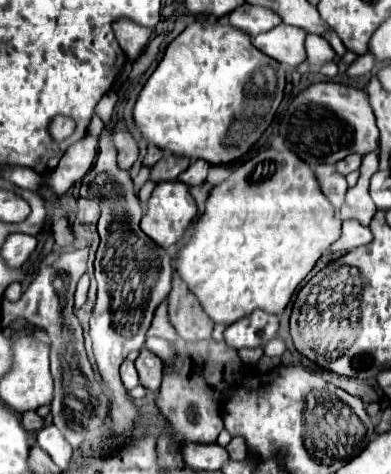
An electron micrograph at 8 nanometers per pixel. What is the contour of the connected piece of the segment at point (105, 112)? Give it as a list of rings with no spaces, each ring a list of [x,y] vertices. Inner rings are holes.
[[[110,90],[110,92],[108,92],[106,96],[102,96],[102,100],[98,102],[98,106],[96,106],[96,114],[104,120],[104,124],[110,122],[114,104],[116,104],[116,92],[114,92],[114,90]]]

